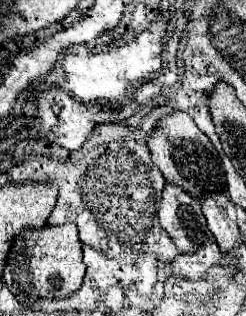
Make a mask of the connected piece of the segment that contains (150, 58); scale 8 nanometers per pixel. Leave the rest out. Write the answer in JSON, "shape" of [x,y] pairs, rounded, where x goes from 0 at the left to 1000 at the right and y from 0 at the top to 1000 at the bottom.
{"shape":[[[659,60],[634,66],[602,98],[569,104],[545,130],[496,149],[463,149],[439,168],[366,168],[366,174],[276,168],[252,206],[293,301],[341,326],[463,320],[455,326],[504,332],[541,313],[541,285],[561,275],[561,256],[585,256],[585,244],[618,244],[659,218],[659,142],[683,111],[667,73],[675,66]]]}

